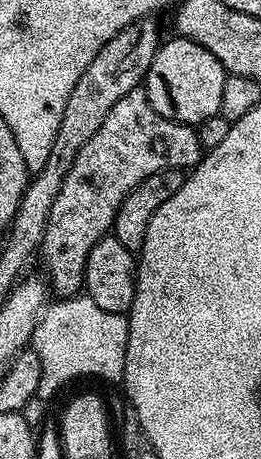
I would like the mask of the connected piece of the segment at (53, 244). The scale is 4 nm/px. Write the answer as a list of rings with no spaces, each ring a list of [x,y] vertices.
[[[137,88],[126,95],[121,96],[116,104],[112,105],[112,110],[108,112],[108,116],[104,117],[103,124],[93,133],[92,138],[76,154],[76,158],[72,162],[71,168],[68,169],[68,174],[64,176],[63,184],[60,185],[60,190],[56,194],[55,200],[52,202],[51,211],[48,212],[47,224],[44,228],[42,242],[40,245],[40,258],[42,254],[42,262],[46,265],[45,277],[48,279],[48,286],[51,291],[54,290],[59,299],[75,297],[86,285],[86,265],[88,264],[88,252],[92,252],[92,248],[102,238],[107,237],[113,231],[114,221],[116,220],[116,212],[120,208],[120,204],[124,200],[124,196],[128,196],[128,192],[132,192],[132,188],[136,188],[136,184],[140,184],[144,180],[148,180],[148,176],[152,176],[161,170],[182,170],[183,168],[193,168],[202,161],[204,151],[198,132],[195,127],[187,126],[185,122],[173,122],[164,116],[160,116],[160,112],[156,112],[156,108],[152,108],[152,104],[148,100],[145,89]]]

